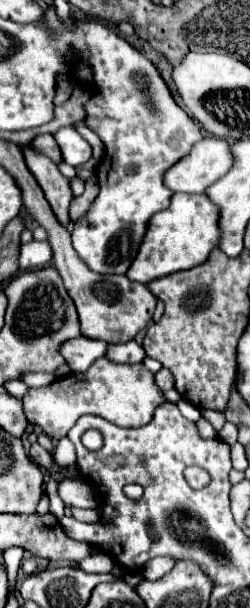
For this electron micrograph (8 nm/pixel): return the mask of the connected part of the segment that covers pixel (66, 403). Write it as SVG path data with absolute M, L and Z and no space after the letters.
M101 357L83 373L73 373L47 387L29 389L23 399L23 409L29 423L39 425L51 439L61 439L85 413L107 417L107 421L119 427L143 427L153 419L155 407L165 401L163 391L155 383L155 375L141 363L111 363L111 359Z

